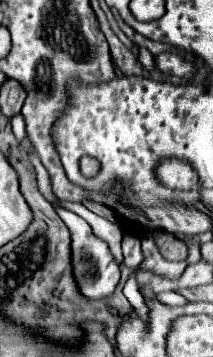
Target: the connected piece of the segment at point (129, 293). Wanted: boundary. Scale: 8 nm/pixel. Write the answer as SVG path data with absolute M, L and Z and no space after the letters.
M135 274L127 280L125 288L123 288L123 294L125 298L129 300L130 304L136 310L140 319L144 322L148 320L149 309L145 304L144 298L139 290L137 290L137 282L135 282Z

